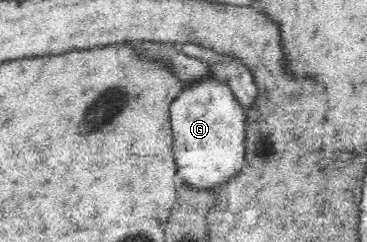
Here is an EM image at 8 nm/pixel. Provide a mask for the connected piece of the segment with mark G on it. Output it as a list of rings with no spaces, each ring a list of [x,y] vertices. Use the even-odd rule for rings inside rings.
[[[216,73],[211,78],[188,85],[171,104],[170,117],[177,174],[187,186],[197,188],[197,190],[216,192],[243,170],[246,155],[246,111],[237,102],[233,91],[226,85],[222,73],[220,75]]]

